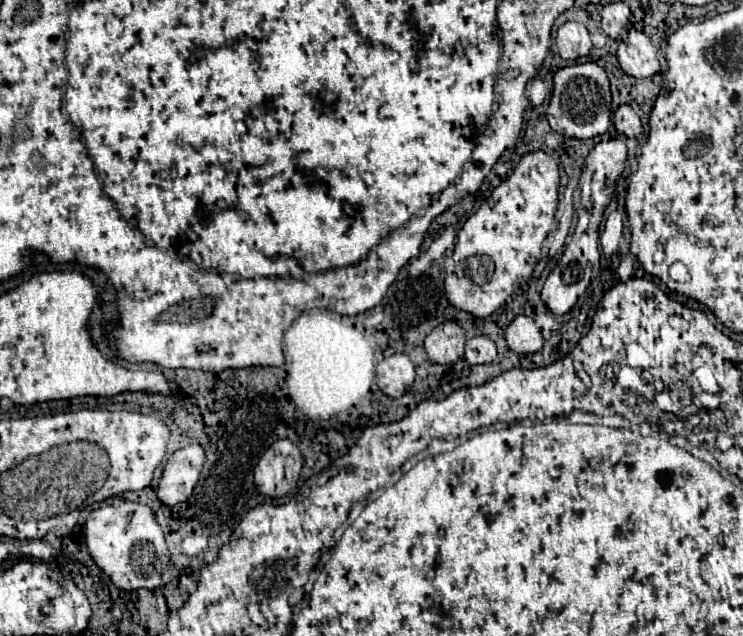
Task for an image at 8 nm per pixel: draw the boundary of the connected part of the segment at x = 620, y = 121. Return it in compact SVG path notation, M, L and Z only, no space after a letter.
M620 106L614 114L614 126L620 134L634 138L642 132L642 122L638 118L638 114L630 108L630 106Z

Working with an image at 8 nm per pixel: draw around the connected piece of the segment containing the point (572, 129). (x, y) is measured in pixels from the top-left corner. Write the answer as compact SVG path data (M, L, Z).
M596 62L586 64L572 64L564 66L554 74L554 90L550 98L550 106L546 110L546 118L562 136L568 138L594 138L608 130L610 126L610 80L606 70L600 68Z

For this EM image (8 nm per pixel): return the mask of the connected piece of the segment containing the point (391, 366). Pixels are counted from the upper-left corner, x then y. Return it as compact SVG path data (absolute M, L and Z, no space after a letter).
M392 354L376 368L376 384L390 398L400 398L414 382L414 366L406 354Z

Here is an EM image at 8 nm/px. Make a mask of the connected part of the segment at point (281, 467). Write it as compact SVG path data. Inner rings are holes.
M276 440L254 468L254 484L260 494L280 498L298 484L300 470L300 450L290 440Z

